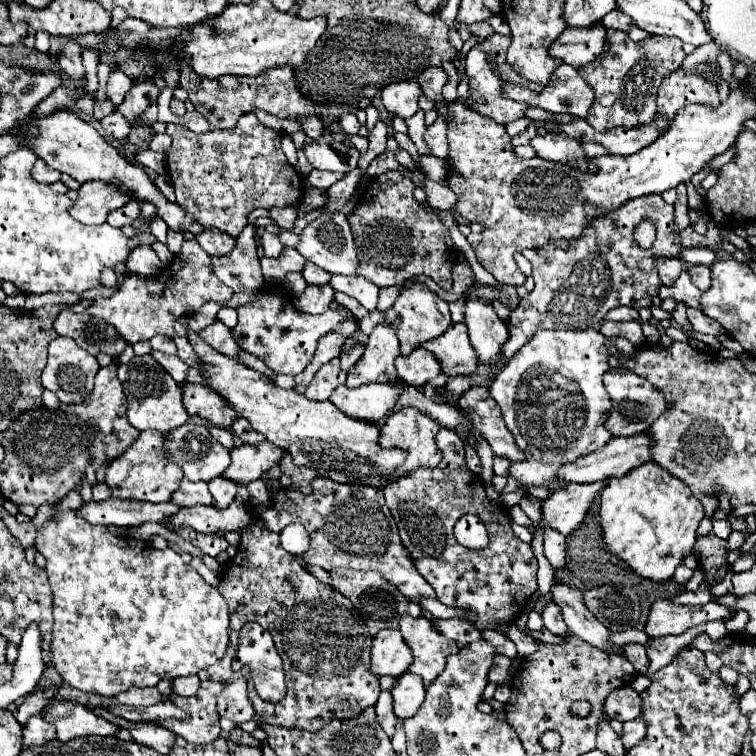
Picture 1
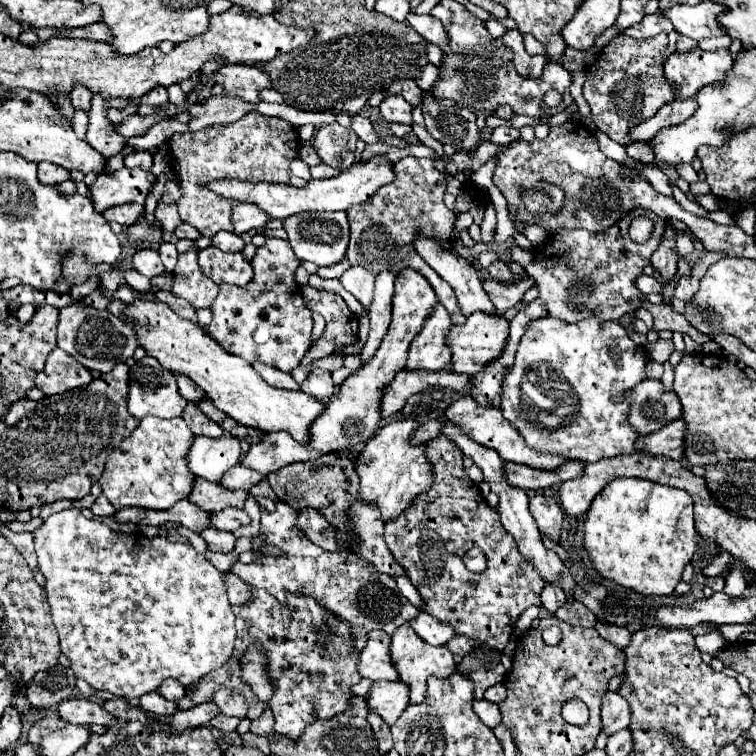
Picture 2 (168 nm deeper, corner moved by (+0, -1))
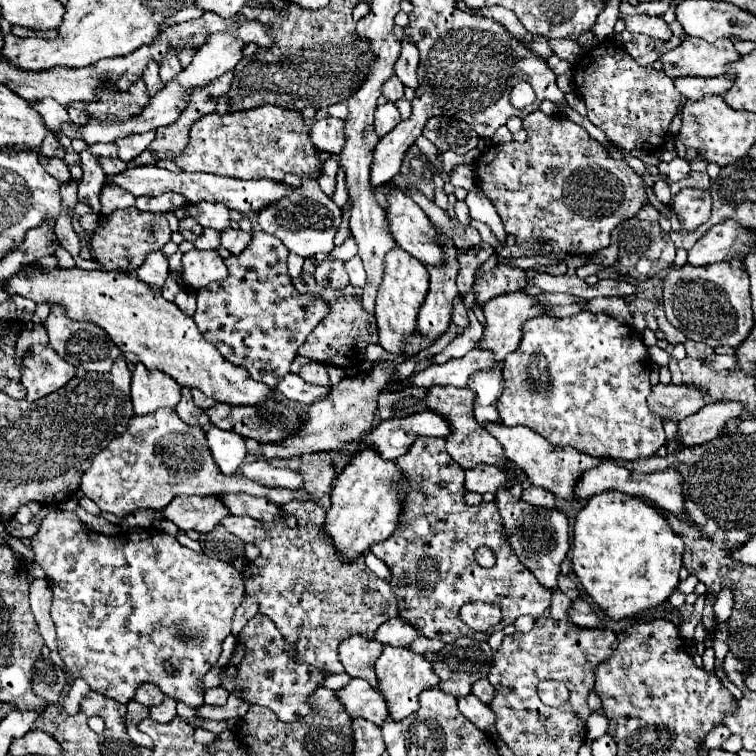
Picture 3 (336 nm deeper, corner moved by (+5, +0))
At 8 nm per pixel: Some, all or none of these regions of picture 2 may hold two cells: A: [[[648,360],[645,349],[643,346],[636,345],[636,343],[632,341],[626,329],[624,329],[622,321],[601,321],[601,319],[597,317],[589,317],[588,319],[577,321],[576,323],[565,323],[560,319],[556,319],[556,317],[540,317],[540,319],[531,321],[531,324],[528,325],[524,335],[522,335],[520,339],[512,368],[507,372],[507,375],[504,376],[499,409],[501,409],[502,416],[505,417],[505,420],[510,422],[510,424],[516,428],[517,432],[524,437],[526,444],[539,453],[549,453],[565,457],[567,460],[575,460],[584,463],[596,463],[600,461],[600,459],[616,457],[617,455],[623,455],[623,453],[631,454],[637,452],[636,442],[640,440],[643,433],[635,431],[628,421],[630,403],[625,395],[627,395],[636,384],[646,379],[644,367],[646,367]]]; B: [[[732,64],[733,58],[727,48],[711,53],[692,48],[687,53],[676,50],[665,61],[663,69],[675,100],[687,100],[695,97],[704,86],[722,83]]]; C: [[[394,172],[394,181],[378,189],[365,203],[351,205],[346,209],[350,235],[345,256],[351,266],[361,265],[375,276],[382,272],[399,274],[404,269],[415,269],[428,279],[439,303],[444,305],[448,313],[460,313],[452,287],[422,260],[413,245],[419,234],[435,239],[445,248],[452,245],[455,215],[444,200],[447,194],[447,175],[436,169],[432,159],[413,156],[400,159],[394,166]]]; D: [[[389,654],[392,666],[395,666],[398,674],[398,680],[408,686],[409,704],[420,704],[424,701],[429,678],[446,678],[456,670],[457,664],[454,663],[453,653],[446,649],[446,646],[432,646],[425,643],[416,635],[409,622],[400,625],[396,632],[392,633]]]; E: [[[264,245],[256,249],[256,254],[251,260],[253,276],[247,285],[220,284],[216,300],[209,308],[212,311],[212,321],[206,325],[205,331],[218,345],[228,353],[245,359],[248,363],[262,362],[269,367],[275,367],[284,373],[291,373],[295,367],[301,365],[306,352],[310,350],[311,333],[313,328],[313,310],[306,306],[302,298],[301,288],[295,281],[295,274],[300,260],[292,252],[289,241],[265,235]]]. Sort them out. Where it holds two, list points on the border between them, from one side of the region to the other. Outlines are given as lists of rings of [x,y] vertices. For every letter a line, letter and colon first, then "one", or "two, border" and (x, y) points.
A: one
B: one
C: one
D: one
E: one

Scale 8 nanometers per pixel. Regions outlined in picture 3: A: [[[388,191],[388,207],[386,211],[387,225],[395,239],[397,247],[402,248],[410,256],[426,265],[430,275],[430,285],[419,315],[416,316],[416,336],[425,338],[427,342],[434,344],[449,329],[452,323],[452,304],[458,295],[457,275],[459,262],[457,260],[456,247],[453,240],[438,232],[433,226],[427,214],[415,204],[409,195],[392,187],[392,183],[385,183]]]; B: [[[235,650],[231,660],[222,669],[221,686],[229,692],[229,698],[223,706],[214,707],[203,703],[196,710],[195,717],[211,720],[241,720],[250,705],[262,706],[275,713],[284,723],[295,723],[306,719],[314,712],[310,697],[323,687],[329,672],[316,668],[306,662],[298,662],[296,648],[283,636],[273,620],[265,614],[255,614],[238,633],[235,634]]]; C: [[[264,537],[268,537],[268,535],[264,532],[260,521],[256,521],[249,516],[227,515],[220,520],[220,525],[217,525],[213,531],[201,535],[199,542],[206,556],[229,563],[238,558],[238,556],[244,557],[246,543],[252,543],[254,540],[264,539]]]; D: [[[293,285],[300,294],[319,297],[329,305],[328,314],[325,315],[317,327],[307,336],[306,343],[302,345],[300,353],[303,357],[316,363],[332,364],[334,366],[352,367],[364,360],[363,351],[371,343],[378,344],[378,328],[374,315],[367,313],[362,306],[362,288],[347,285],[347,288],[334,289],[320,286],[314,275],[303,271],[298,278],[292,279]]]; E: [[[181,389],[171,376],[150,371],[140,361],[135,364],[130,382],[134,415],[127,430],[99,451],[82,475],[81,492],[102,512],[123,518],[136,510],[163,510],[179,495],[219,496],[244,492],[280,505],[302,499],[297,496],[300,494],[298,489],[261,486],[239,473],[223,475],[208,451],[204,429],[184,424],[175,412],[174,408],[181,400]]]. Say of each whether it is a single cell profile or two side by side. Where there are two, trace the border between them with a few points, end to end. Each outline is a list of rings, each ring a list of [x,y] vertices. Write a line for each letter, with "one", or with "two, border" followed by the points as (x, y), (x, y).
A: two, border (439, 232), (437, 234), (438, 240), (445, 248), (448, 262), (445, 266), (427, 267)
B: two, border (229, 695), (232, 692), (237, 692), (244, 702), (250, 704)
C: two, border (220, 525), (233, 534), (246, 542)
D: one
E: two, border (173, 409), (162, 407), (151, 413), (134, 415)

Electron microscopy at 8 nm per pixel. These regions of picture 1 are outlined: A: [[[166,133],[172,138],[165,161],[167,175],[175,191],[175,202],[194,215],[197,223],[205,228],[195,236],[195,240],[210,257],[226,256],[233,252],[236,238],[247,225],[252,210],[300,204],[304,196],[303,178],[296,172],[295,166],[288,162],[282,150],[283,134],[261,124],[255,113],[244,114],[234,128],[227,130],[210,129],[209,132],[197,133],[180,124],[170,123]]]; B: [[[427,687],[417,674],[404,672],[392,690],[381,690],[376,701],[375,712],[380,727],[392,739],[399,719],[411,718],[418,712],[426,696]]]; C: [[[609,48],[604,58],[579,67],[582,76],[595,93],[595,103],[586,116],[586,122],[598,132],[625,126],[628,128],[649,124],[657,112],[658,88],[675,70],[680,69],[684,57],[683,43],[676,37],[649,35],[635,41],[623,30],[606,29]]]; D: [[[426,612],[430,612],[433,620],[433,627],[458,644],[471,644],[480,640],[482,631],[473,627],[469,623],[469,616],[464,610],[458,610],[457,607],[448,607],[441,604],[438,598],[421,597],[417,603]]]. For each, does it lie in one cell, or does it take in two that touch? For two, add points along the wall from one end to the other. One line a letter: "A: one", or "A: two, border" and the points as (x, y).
A: two, border (205, 229), (217, 227), (235, 239)
B: two, border (391, 691), (392, 710), (398, 719)
C: one
D: two, border (468, 618), (449, 617), (435, 619)

